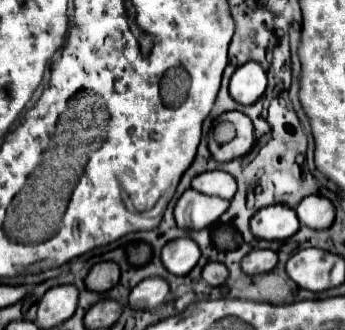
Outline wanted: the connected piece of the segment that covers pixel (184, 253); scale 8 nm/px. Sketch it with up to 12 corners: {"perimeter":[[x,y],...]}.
{"perimeter":[[191,238],[163,246],[167,272],[187,276],[201,252]]}

